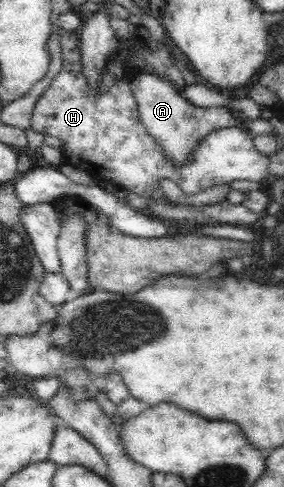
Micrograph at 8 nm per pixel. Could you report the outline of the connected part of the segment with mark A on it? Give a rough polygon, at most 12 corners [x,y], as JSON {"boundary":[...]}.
{"boundary":[[141,71],[130,86],[145,130],[175,163],[235,125],[231,110],[197,107]]}

